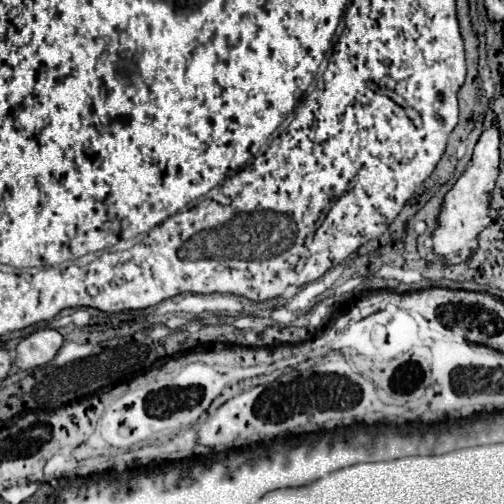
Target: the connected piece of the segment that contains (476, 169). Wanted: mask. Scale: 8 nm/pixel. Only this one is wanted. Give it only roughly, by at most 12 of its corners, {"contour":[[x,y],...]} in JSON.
{"contour":[[499,130],[475,146],[471,166],[447,192],[433,250],[465,262],[491,222]]}

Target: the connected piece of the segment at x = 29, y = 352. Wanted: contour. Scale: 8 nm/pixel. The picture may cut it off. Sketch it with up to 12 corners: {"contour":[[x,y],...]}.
{"contour":[[53,328],[37,330],[17,344],[19,370],[51,362],[63,336]]}

